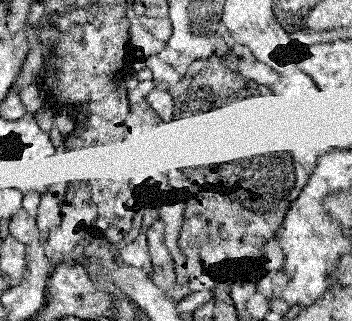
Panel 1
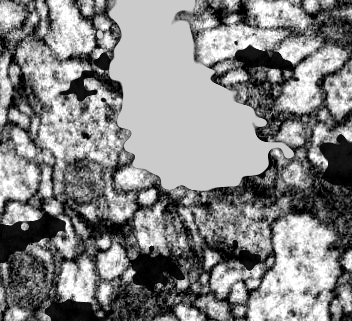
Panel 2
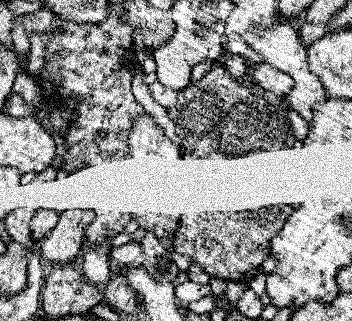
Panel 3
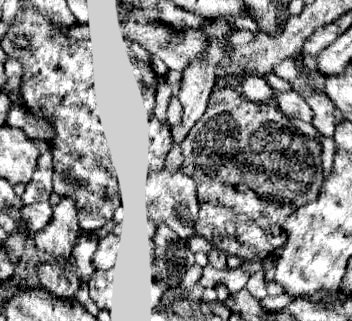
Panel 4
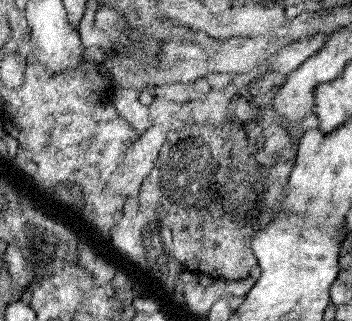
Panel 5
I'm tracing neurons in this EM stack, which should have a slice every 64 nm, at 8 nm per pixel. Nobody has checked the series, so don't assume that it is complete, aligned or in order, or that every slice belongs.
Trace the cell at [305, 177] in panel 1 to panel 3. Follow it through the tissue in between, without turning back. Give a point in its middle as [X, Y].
[301, 127]

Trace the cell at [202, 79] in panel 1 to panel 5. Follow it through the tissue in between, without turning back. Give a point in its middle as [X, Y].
[204, 186]

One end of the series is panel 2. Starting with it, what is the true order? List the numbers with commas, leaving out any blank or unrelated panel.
2, 5, 4, 3, 1

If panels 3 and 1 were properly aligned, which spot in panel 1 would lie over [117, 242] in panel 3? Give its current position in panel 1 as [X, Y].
[121, 247]

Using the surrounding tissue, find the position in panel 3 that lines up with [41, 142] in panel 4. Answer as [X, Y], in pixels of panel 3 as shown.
[52, 132]

